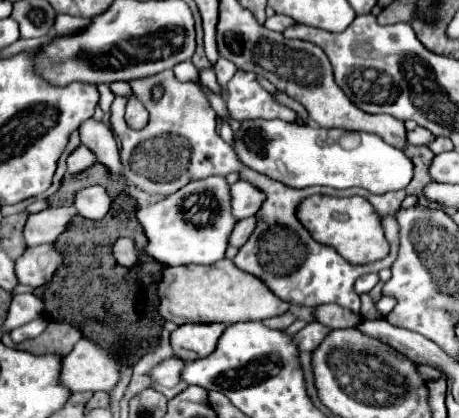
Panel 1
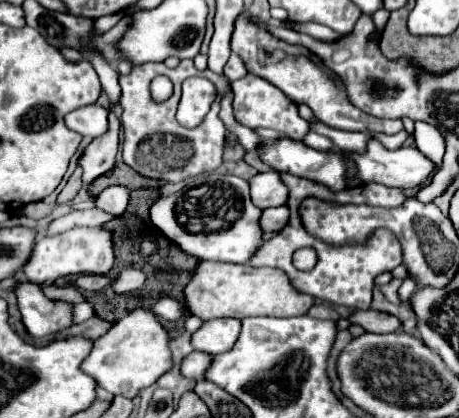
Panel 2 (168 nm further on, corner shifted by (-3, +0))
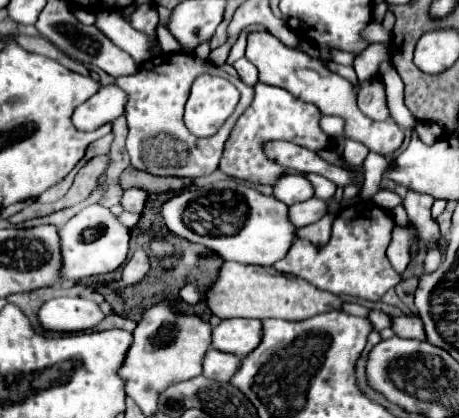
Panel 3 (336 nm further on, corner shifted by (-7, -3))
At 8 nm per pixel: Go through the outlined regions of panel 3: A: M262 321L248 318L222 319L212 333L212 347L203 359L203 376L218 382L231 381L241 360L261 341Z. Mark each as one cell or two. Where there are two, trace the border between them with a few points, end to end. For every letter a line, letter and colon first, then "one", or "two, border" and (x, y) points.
A: two, border (212, 347), (214, 346), (221, 351), (237, 355), (241, 359)

